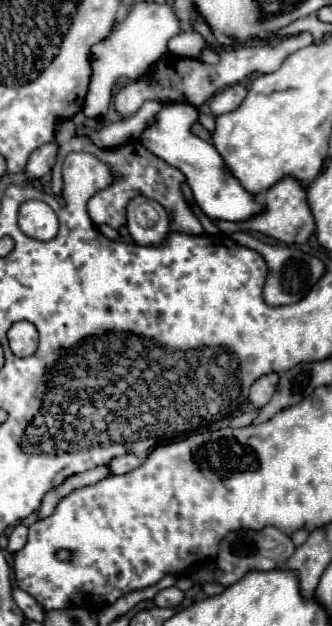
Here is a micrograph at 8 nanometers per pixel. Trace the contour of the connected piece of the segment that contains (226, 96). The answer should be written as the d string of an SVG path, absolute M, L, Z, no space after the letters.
M233 85L233 87L227 87L225 91L217 93L215 97L211 97L209 107L211 107L213 115L219 117L219 115L223 115L223 113L235 111L235 109L243 103L245 95L247 95L247 89L245 89L243 85Z

